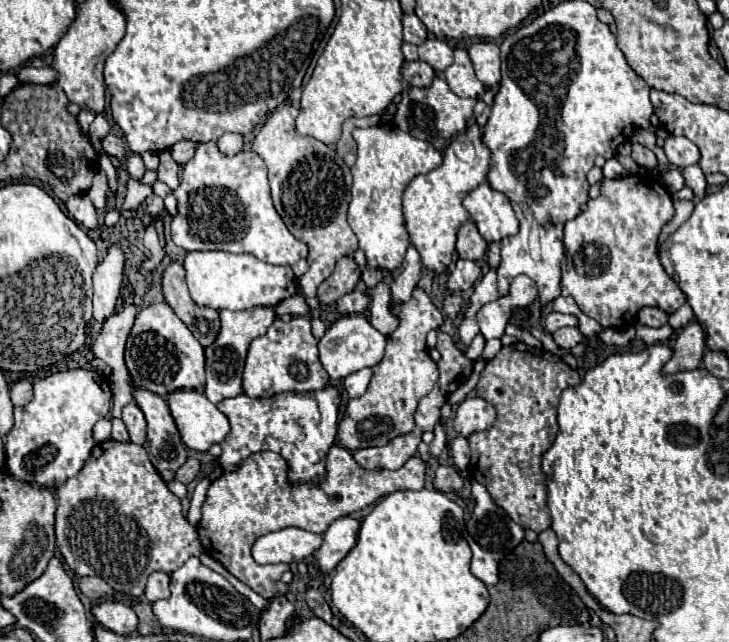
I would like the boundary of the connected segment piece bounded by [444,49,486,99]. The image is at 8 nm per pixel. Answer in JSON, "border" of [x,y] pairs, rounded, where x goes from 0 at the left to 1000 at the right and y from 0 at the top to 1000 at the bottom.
{"border":[[[636,76],[623,79],[623,98],[609,111],[609,123],[628,151],[656,154],[667,142],[667,136],[653,123],[647,95]]]}

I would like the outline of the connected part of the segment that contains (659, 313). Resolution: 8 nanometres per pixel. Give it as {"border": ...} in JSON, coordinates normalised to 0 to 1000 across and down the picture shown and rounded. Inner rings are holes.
{"border":[[[883,478],[883,481],[878,481],[878,488],[872,494],[872,503],[889,506],[889,509],[897,509],[897,512],[908,509],[914,500],[916,500],[916,491],[903,478]]]}

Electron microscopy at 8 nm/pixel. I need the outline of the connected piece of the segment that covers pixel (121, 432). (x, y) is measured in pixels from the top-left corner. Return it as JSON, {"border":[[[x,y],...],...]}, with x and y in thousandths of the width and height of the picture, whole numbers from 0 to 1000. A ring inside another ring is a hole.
{"border":[[[154,653],[154,684],[156,687],[176,687],[176,671],[167,653]]]}

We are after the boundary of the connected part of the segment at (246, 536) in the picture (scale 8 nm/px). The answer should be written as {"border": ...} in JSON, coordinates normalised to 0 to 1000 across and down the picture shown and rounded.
{"border":[[[455,693],[447,709],[447,740],[436,752],[406,755],[395,746],[395,721],[373,702],[346,706],[321,734],[305,737],[285,759],[285,774],[277,790],[277,808],[269,818],[280,858],[302,874],[321,899],[337,908],[354,927],[373,933],[395,924],[385,897],[396,888],[391,877],[354,880],[346,871],[346,849],[362,830],[390,821],[409,821],[428,830],[444,830],[455,812],[513,787],[532,768],[554,762],[582,762],[584,721],[565,712],[546,734],[502,734],[488,724],[483,706],[469,693]]]}

